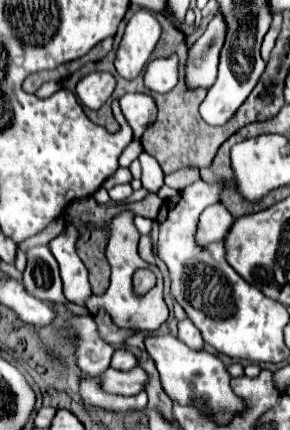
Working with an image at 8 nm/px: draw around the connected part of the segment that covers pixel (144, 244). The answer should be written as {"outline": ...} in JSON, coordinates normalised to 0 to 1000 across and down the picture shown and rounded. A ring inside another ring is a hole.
{"outline":[[[490,549],[483,553],[483,595],[510,609],[510,614],[538,614],[531,609],[531,586],[524,586],[524,553],[517,549]]]}

